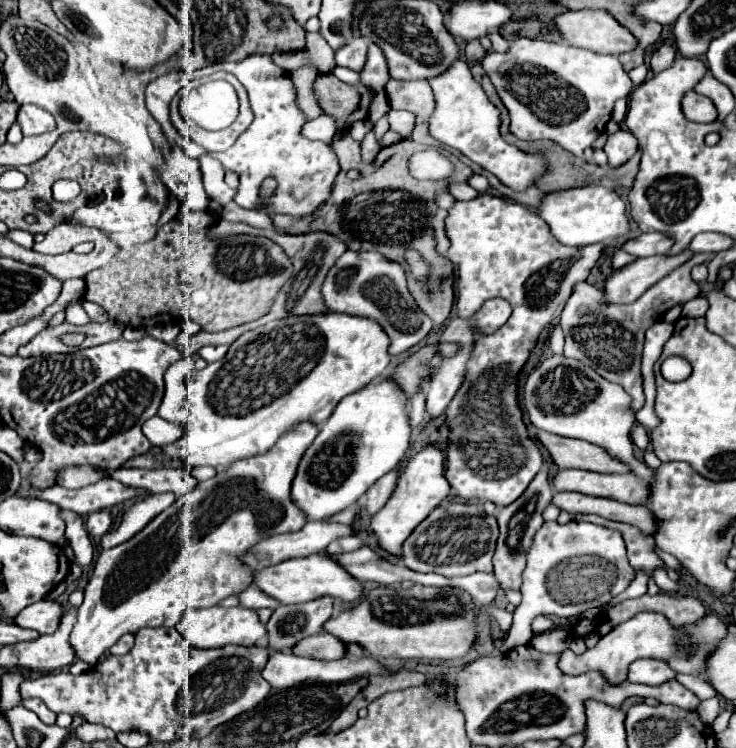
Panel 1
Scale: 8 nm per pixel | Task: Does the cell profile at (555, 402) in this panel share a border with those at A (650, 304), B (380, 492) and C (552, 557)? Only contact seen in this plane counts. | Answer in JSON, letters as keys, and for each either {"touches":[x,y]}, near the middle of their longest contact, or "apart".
{"A":{"touches":[604,378]},"B":"apart","C":"apart"}

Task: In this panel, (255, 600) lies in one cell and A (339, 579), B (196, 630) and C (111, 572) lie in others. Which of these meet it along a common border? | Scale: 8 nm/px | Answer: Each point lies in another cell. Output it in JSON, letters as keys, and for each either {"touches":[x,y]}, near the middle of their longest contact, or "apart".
{"A":{"touches":[267,594]},"B":{"touches":[247,607]},"C":{"touches":[243,589]}}

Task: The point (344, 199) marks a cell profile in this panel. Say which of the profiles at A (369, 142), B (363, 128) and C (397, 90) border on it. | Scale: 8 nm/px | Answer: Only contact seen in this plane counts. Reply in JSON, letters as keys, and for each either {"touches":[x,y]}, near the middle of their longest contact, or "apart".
{"A":{"touches":[360,156]},"B":{"touches":[352,137]},"C":{"touches":[422,144]}}

